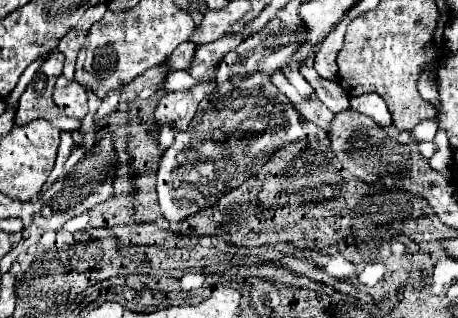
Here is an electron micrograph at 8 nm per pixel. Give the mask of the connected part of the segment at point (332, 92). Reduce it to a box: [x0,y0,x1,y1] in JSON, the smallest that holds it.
[302,67,350,113]

